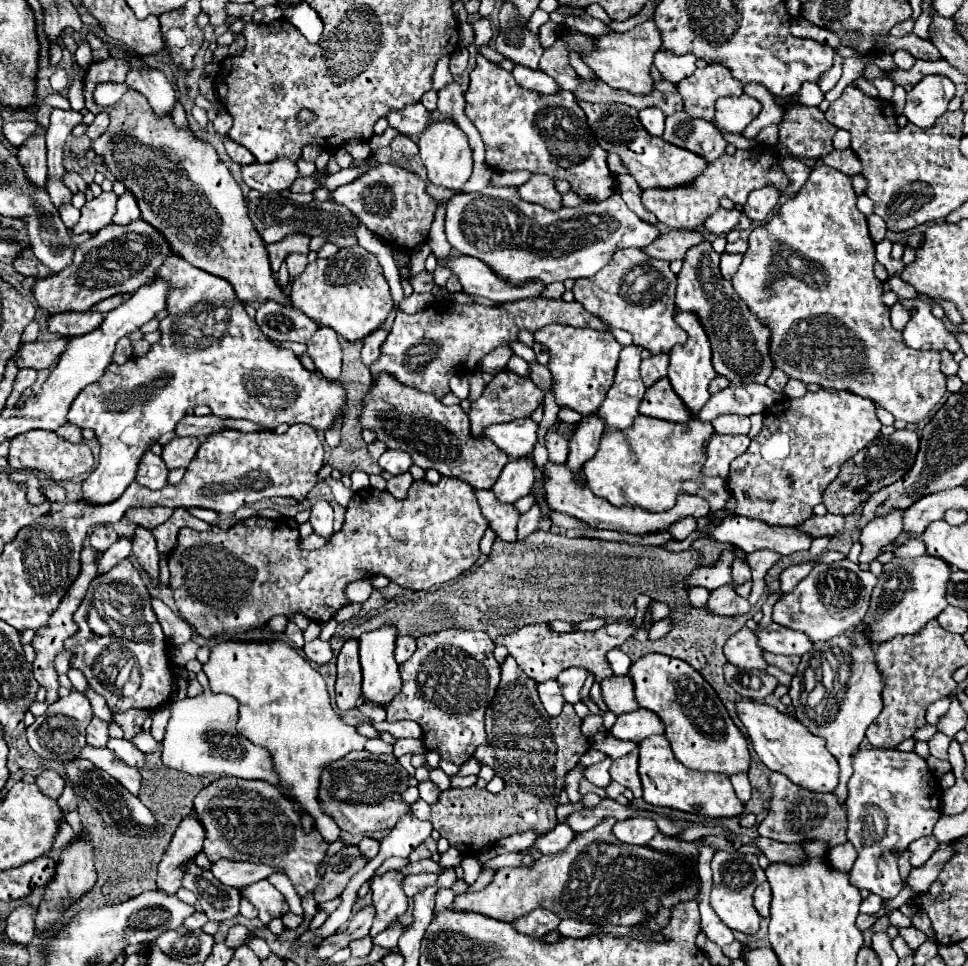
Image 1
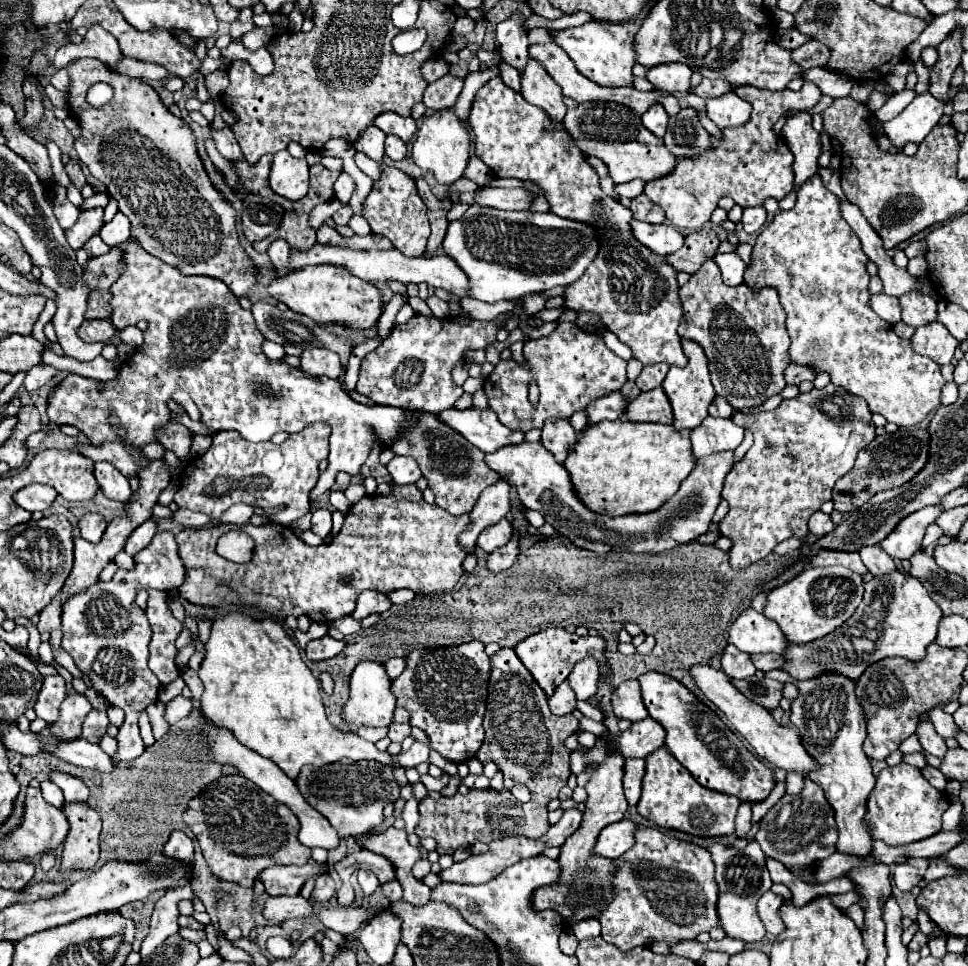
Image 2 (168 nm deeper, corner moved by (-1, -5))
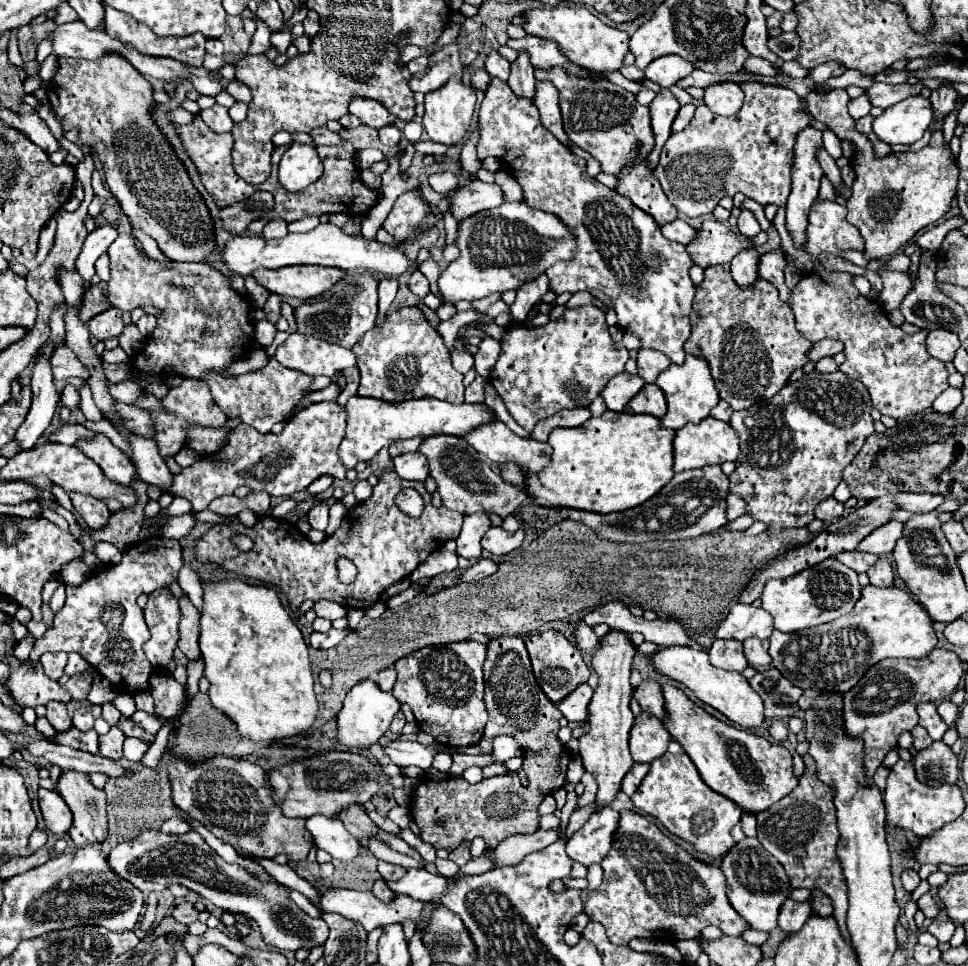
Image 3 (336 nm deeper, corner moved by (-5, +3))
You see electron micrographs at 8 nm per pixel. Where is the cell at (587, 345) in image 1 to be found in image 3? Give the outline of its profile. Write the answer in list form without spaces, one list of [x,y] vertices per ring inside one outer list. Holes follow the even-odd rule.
[[[581,305],[567,309],[559,319],[549,321],[543,327],[531,327],[521,335],[517,335],[517,323],[511,321],[501,339],[499,359],[487,381],[497,389],[511,417],[523,429],[533,431],[537,421],[547,419],[561,409],[589,407],[605,389],[607,381],[617,373],[623,373],[627,359],[627,349],[615,345],[609,335],[605,313],[595,305]],[[517,373],[527,381],[527,389],[517,389]]]

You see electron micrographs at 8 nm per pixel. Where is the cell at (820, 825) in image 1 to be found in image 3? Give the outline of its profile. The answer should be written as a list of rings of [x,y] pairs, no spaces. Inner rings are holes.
[[[805,755],[805,773],[799,779],[799,785],[773,809],[757,815],[757,839],[759,843],[785,867],[789,881],[795,889],[819,889],[827,893],[835,905],[837,925],[841,929],[843,939],[849,939],[845,929],[847,915],[847,889],[845,877],[841,871],[841,861],[837,857],[837,815],[833,809],[833,789],[817,779],[817,767],[813,757]]]

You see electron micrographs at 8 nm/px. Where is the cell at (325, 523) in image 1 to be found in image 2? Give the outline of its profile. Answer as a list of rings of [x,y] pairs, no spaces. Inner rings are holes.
[[[315,509],[311,519],[311,531],[325,539],[331,533],[331,511],[327,509]]]

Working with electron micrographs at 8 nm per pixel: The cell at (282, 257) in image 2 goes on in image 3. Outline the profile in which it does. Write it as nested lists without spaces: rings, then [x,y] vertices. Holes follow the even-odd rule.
[[[281,217],[271,219],[271,221],[263,227],[263,235],[265,235],[265,237],[269,237],[269,239],[285,237],[285,235],[287,235],[287,221],[285,221],[285,219],[281,219]]]

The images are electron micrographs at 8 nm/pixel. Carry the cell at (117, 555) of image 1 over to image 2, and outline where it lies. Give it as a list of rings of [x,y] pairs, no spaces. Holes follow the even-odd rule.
[[[145,521],[143,525],[139,525],[131,535],[129,535],[129,539],[127,539],[127,543],[125,543],[125,547],[123,547],[123,551],[127,551],[127,555],[131,555],[131,557],[135,557],[141,549],[145,549],[149,543],[151,543],[151,539],[153,539],[153,535],[155,535],[155,521]]]

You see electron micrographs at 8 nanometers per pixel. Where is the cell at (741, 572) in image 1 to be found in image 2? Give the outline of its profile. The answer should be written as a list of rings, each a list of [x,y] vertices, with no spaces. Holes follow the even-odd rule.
[[[829,383],[825,389],[811,389],[809,393],[799,393],[793,399],[781,401],[781,405],[773,411],[765,411],[759,415],[749,413],[749,417],[741,417],[741,413],[737,411],[731,419],[745,429],[749,427],[755,437],[753,447],[725,479],[723,499],[729,503],[731,509],[727,517],[719,523],[721,535],[733,541],[733,547],[729,551],[729,565],[733,571],[741,571],[747,569],[751,563],[767,557],[777,543],[791,537],[807,537],[809,517],[819,511],[825,501],[831,499],[835,481],[853,467],[857,453],[875,439],[875,425],[871,421],[871,411],[867,403],[833,383]]]

